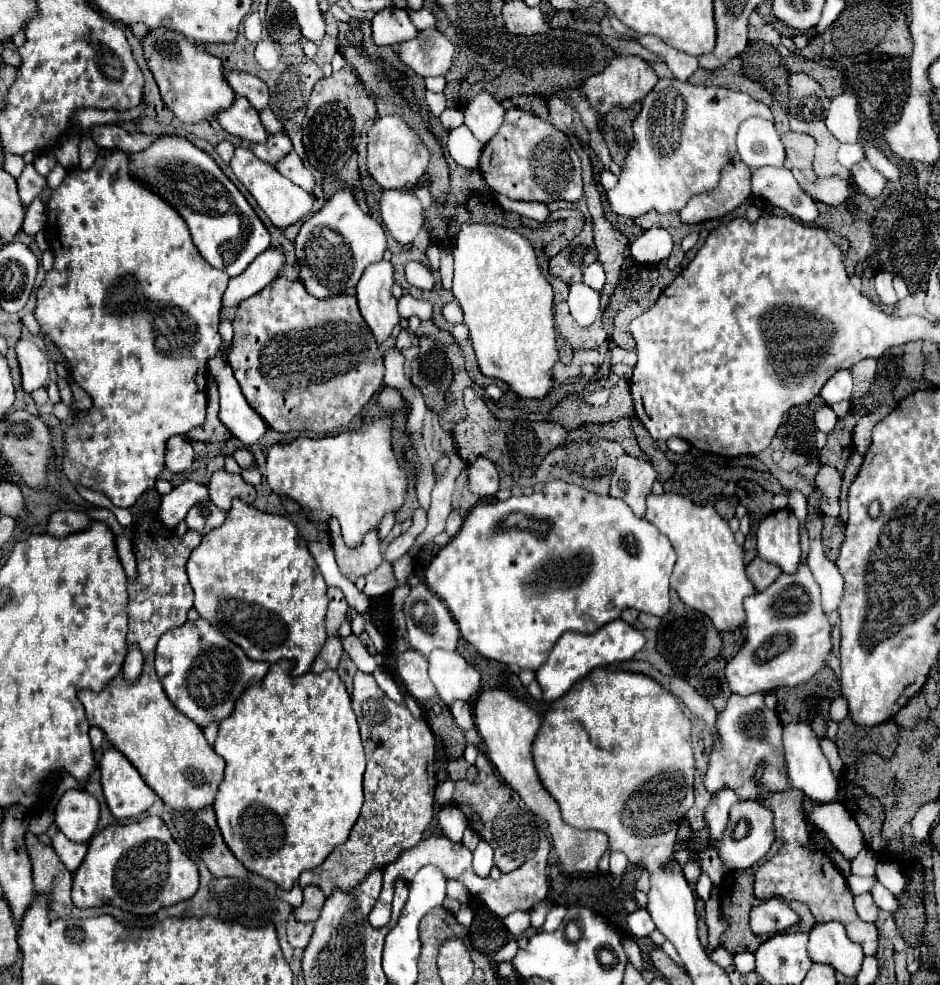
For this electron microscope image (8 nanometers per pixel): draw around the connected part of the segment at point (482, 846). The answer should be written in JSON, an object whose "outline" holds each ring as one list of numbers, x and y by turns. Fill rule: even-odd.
{"outline":[[479,842,479,846,473,852,473,870,485,878,489,876,491,868,493,868,493,850,485,842]]}

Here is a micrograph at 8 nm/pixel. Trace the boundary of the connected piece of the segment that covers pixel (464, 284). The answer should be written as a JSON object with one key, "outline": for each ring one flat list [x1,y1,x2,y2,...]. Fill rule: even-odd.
{"outline":[[467,224,455,244,453,296,465,312,465,324,483,376,503,380,519,398,541,400,553,390,553,366,559,360,553,322,553,290,537,266,529,240,495,224]]}

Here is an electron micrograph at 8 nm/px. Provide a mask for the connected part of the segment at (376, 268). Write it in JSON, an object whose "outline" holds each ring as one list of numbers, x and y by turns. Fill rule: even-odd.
{"outline":[[387,260,371,264,357,284,359,310,369,324,377,344,383,344,393,328,401,324,397,312,397,298,391,294,393,286,393,266]]}

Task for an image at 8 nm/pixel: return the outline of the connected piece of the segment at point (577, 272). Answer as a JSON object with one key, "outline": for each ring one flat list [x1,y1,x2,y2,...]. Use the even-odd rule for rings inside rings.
{"outline":[[591,220,585,222,581,234,577,234,567,248,549,260,551,276,561,278,567,284,581,282,581,272,587,264,595,262,595,244,591,238]]}

